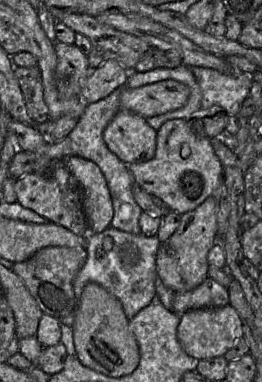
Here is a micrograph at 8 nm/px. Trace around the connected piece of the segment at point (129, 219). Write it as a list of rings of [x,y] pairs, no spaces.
[[[124,87],[117,88],[106,98],[88,104],[83,115],[79,118],[77,125],[72,129],[68,137],[75,144],[76,155],[74,156],[94,162],[100,168],[106,179],[114,209],[110,227],[138,235],[141,233],[139,217],[143,211],[133,197],[133,175],[129,170],[129,165],[112,153],[103,140],[103,131],[120,110],[119,100],[123,88]]]

